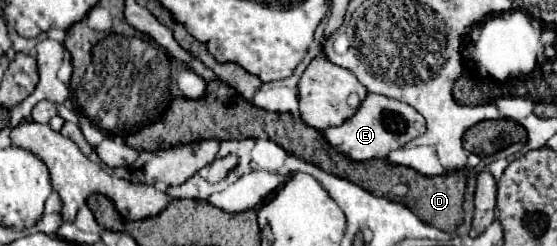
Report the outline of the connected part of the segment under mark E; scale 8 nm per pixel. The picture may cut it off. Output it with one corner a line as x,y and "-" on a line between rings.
368,94
352,118
348,118
342,126
322,130
322,136
336,152
354,162
366,162
372,158
386,158
390,150
398,150
410,140
418,138
422,130
414,126
416,120
422,120
422,116
412,106
382,94

